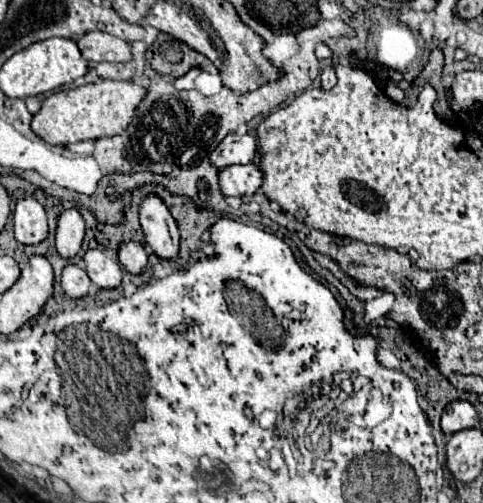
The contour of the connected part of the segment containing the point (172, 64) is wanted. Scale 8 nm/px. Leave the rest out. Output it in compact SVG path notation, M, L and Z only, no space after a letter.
M159 33L153 47L147 51L147 61L161 75L181 77L193 67L207 73L217 73L215 65L205 55L187 47L183 41L171 39L167 33Z

